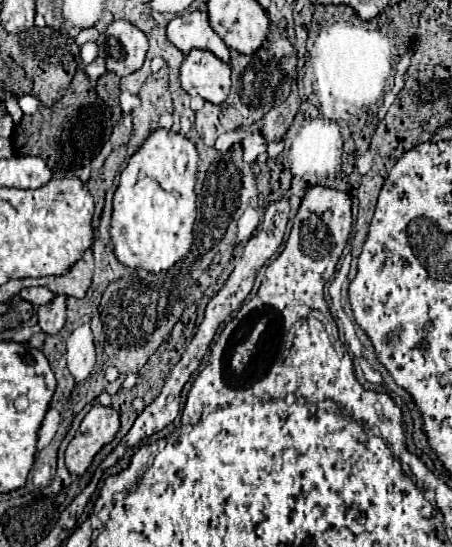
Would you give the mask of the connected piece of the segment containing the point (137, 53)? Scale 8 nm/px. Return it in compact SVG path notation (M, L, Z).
M128 20L112 22L96 40L100 58L106 60L106 68L118 76L128 76L142 68L148 50L148 38Z

